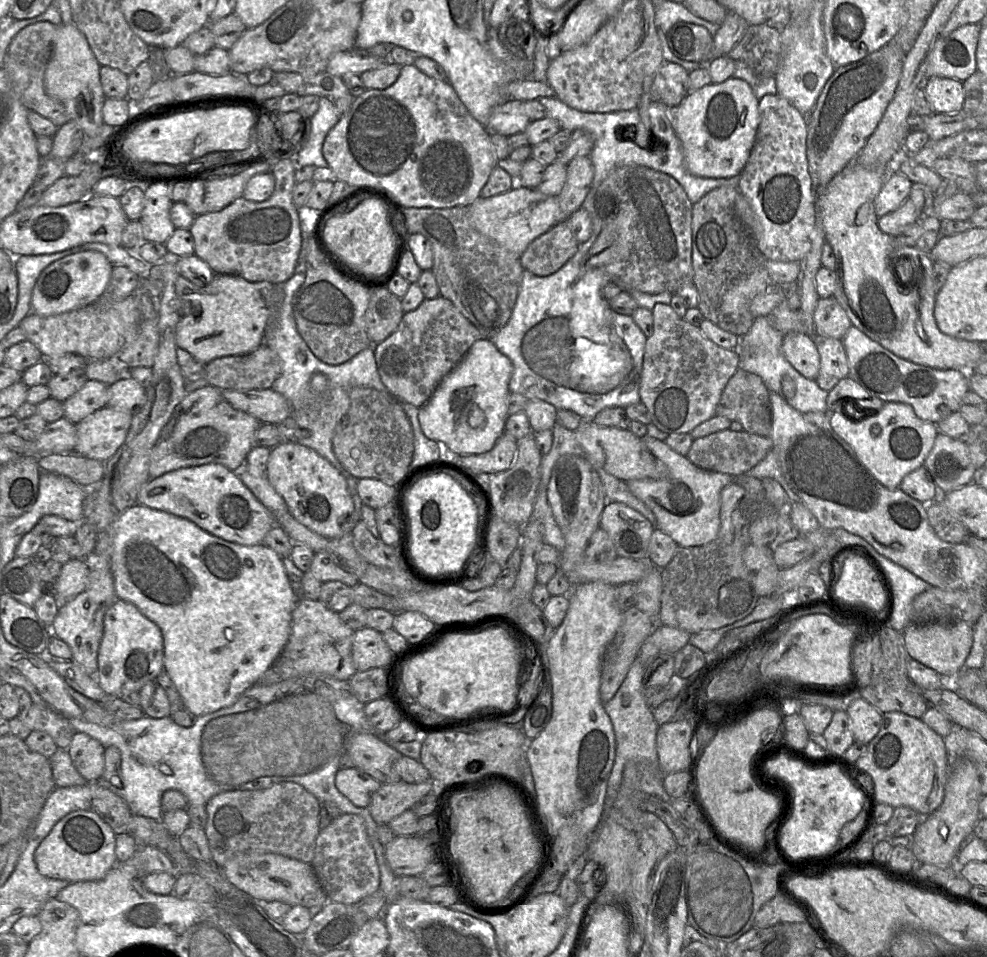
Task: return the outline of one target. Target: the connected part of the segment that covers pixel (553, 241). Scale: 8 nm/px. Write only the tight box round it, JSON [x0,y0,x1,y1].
[521,220,579,276]

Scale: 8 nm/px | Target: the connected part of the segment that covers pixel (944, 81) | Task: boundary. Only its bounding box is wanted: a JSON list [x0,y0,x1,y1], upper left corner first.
[923,77,964,113]

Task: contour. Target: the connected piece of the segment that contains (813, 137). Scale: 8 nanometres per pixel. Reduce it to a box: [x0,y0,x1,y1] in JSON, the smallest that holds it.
[806,42,906,192]

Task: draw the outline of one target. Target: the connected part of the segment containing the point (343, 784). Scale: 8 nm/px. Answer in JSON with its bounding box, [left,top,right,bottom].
[335,767,381,807]

